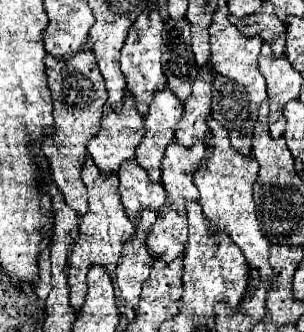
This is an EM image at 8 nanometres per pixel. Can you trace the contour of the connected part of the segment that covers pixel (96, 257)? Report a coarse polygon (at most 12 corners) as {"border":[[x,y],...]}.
{"border":[[89,153],[79,219],[69,269],[71,305],[87,295],[87,271],[113,271],[133,223],[117,175],[105,177]]}

